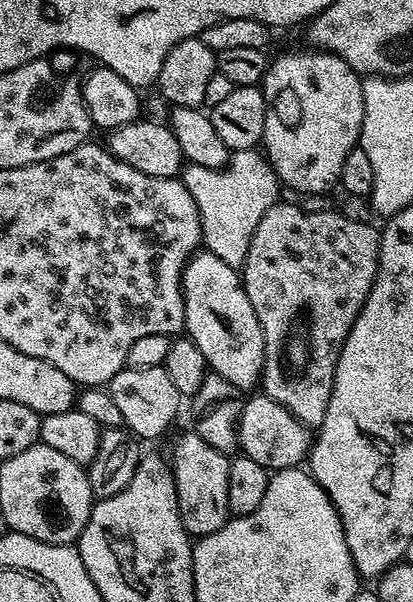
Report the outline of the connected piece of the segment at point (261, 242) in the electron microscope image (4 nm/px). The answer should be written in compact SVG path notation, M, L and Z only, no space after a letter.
M285 201L272 204L252 233L248 257L242 263L240 274L264 333L260 391L286 407L310 429L321 427L324 413L328 413L340 349L378 275L379 238L377 226L369 227L338 211L305 211Z

